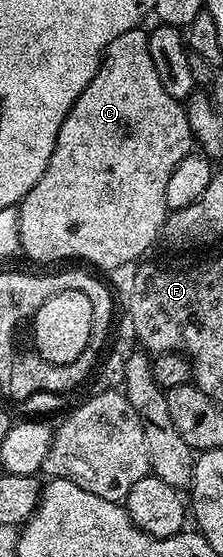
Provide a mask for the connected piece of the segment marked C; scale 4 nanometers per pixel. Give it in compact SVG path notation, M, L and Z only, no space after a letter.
M139 28L124 32L124 36L116 36L112 44L102 53L102 63L92 76L88 88L80 92L76 104L68 112L64 124L60 124L60 132L56 136L56 148L48 160L48 168L44 168L44 176L36 180L36 184L28 193L23 196L18 206L18 219L20 220L20 250L27 254L34 262L62 262L65 258L83 258L94 266L103 266L106 270L114 270L117 266L126 266L129 262L137 263L143 257L142 253L157 240L158 234L163 233L168 217L164 191L168 184L172 171L184 156L188 156L195 149L194 133L188 124L186 107L181 101L172 96L160 84L160 76L156 76L156 68L152 64L152 56L148 56L148 33L145 29Z

